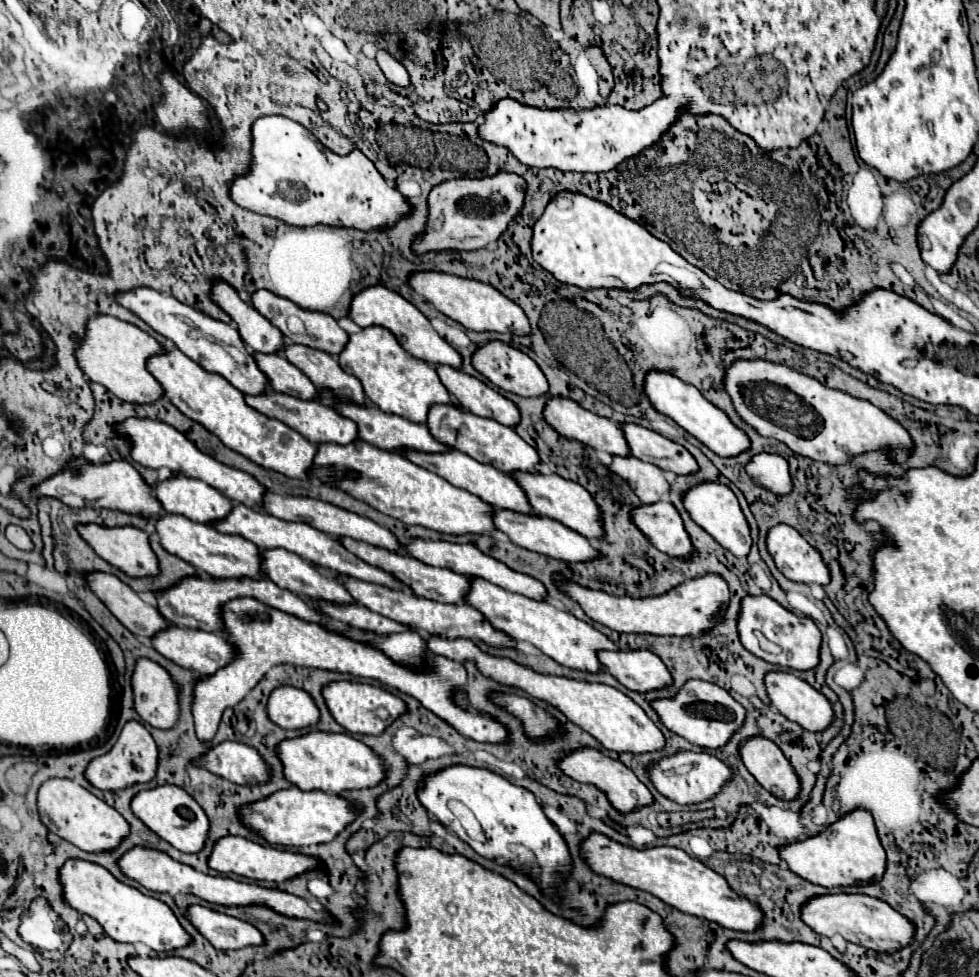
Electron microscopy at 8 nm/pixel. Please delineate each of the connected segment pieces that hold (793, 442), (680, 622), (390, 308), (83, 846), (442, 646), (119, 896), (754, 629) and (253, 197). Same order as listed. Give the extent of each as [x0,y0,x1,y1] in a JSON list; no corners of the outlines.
[[724,360,914,466],[554,574,730,638],[350,286,462,370],[38,778,130,852],[428,636,666,754],[60,860,192,952],[738,596,822,670],[230,116,412,232]]

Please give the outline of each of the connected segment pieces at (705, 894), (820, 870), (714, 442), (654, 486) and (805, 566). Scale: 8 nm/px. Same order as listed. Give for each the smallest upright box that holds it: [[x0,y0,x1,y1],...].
[[582,834,764,932],[780,810,886,888],[646,372,750,458],[610,456,670,504],[768,524,830,586]]

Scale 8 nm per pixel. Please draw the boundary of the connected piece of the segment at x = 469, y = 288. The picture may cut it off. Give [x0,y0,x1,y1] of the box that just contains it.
[410,272,532,336]

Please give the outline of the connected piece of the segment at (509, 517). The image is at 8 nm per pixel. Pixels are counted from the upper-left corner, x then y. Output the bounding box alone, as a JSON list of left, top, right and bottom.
[494,510,600,562]

